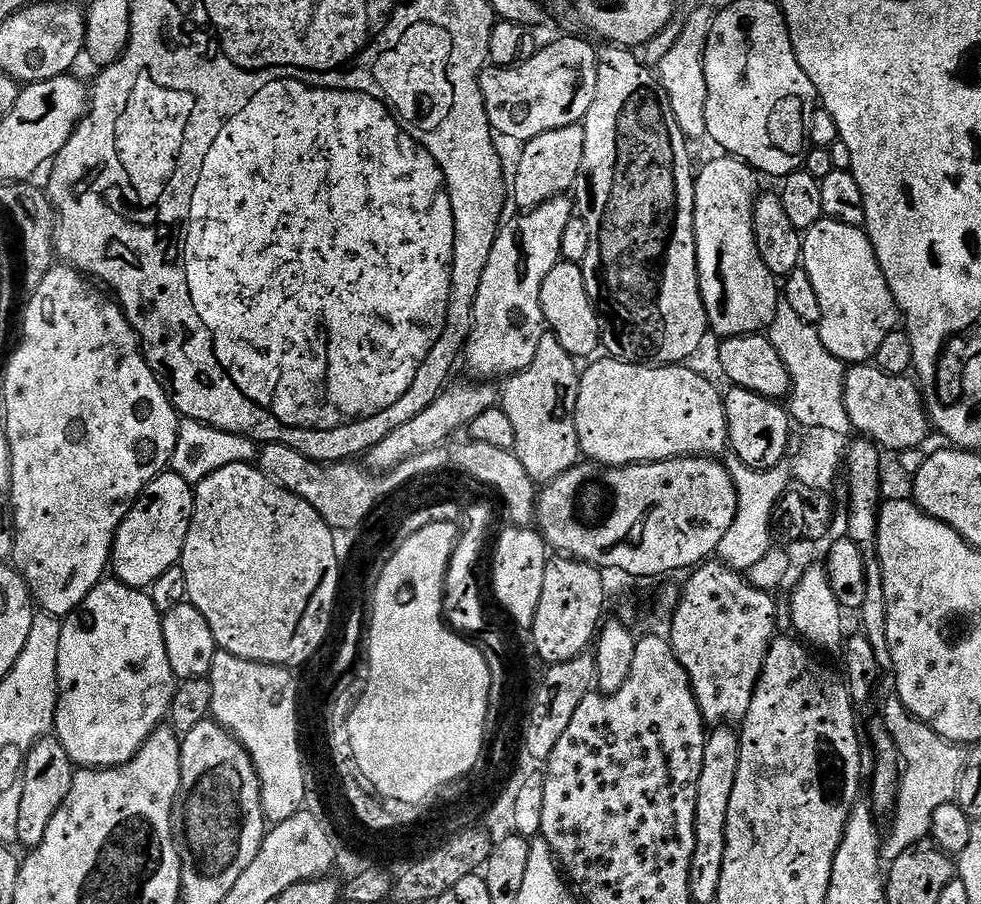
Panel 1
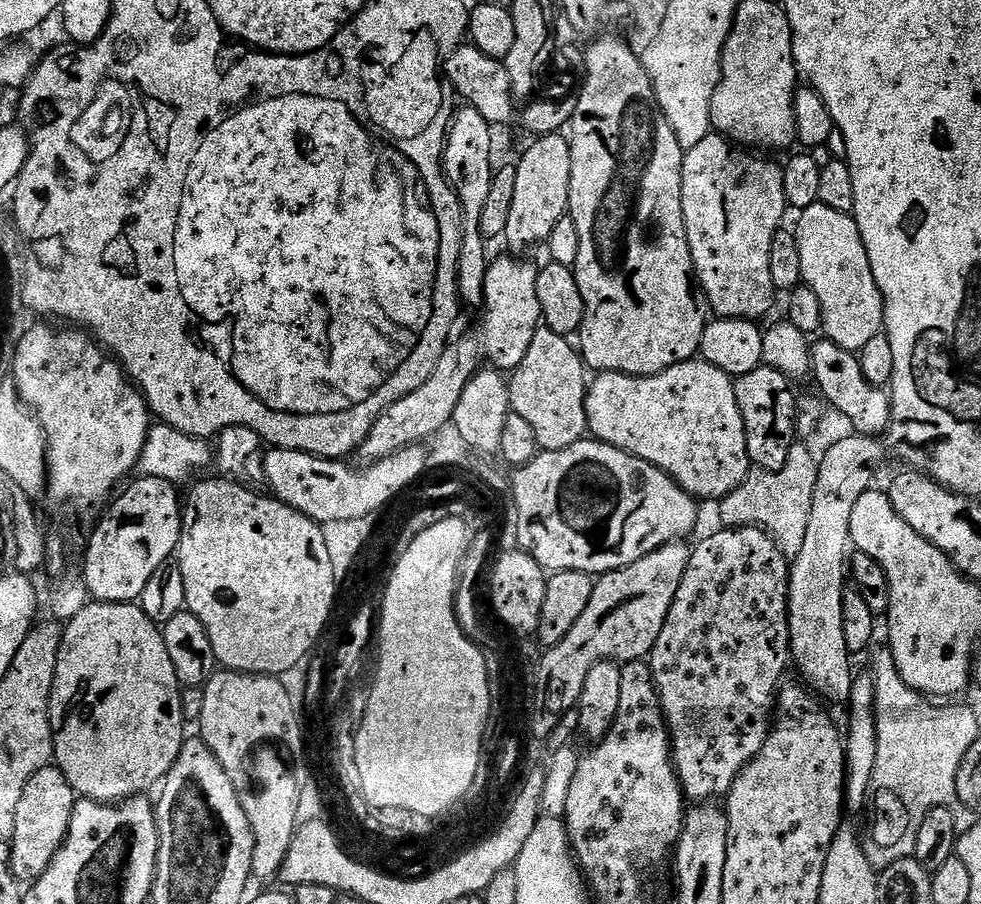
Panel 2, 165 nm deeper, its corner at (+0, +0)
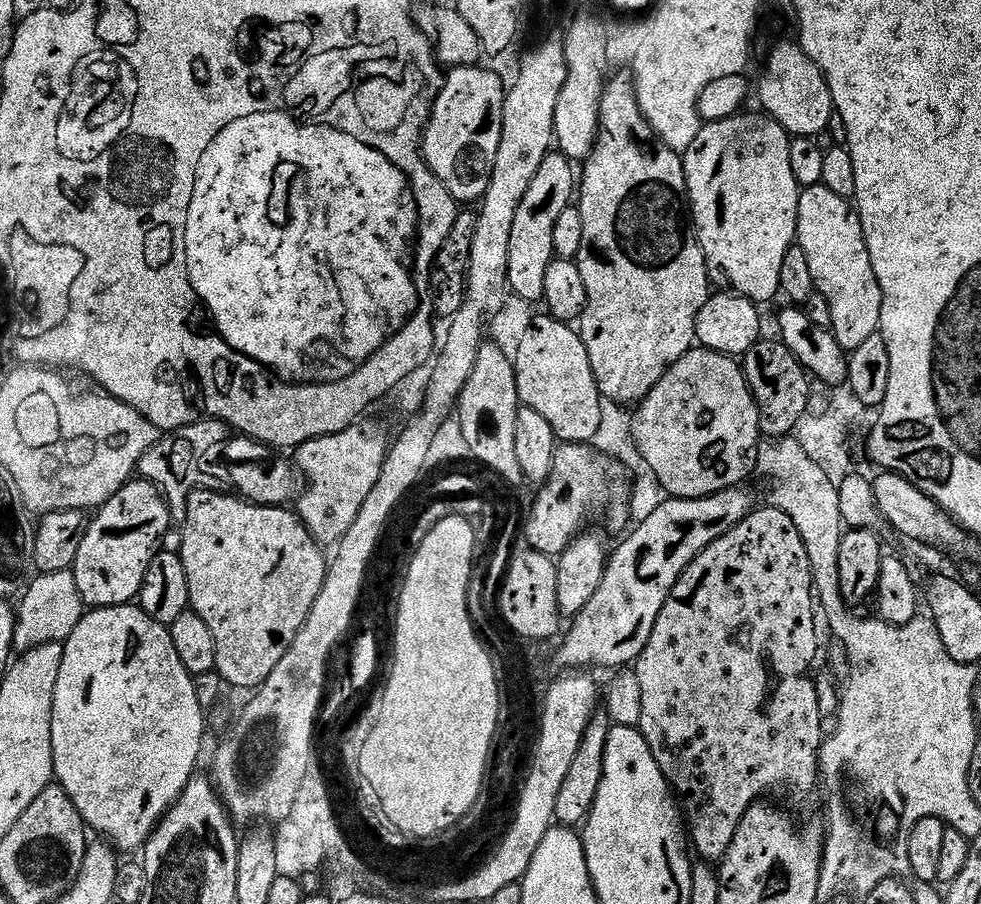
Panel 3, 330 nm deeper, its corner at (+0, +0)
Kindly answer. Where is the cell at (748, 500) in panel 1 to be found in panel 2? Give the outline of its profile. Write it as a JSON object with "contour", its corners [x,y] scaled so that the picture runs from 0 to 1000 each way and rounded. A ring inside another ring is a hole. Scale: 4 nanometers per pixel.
{"contour":[[[819,490],[808,491],[805,498],[805,507],[801,507],[801,515],[797,520],[786,522],[780,518],[768,517],[761,529],[753,535],[742,549],[737,550],[734,566],[738,570],[738,580],[748,584],[778,584],[784,593],[790,597],[791,603],[799,611],[800,615],[806,617],[818,608],[818,600],[822,596],[822,581],[826,577],[826,560],[830,555],[830,533],[834,529],[832,519],[834,510],[826,502],[826,498]]]}

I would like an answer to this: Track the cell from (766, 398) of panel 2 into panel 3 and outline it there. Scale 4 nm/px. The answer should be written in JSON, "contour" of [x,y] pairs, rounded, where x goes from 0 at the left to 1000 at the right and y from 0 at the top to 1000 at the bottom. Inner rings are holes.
{"contour":[[[776,375],[756,396],[758,417],[771,442],[775,459],[775,477],[783,485],[803,485],[811,477],[811,469],[820,463],[824,451],[824,424],[826,417],[820,406],[805,392],[794,375]]]}

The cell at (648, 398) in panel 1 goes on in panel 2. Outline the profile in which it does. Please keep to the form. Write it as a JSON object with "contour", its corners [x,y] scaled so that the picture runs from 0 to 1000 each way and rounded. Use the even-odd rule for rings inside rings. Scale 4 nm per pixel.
{"contour":[[[706,396],[683,405],[677,412],[672,412],[666,416],[639,416],[636,412],[613,412],[607,417],[609,420],[598,426],[595,448],[597,449],[597,462],[599,463],[599,478],[607,486],[621,491],[627,496],[633,496],[635,500],[641,500],[643,504],[654,507],[663,511],[668,518],[673,518],[681,523],[689,534],[698,540],[707,551],[714,549],[731,549],[737,551],[746,545],[761,529],[765,521],[765,510],[762,508],[762,494],[760,493],[760,476],[756,467],[756,458],[752,454],[752,440],[750,439],[750,426],[747,417],[742,416],[732,405],[721,403],[717,396]]]}

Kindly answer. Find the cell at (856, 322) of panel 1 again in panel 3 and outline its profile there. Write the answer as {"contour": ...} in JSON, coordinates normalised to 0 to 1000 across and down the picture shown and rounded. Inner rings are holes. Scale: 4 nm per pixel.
{"contour":[[[831,204],[819,209],[813,223],[813,250],[811,251],[813,273],[822,280],[826,294],[826,304],[830,308],[830,316],[834,327],[844,335],[844,350],[852,377],[861,390],[869,390],[883,374],[894,371],[899,352],[899,321],[895,316],[895,308],[891,303],[891,294],[887,290],[887,277],[883,277],[883,263],[879,254],[877,238],[873,235],[869,221],[859,221],[850,215],[841,204]]]}

